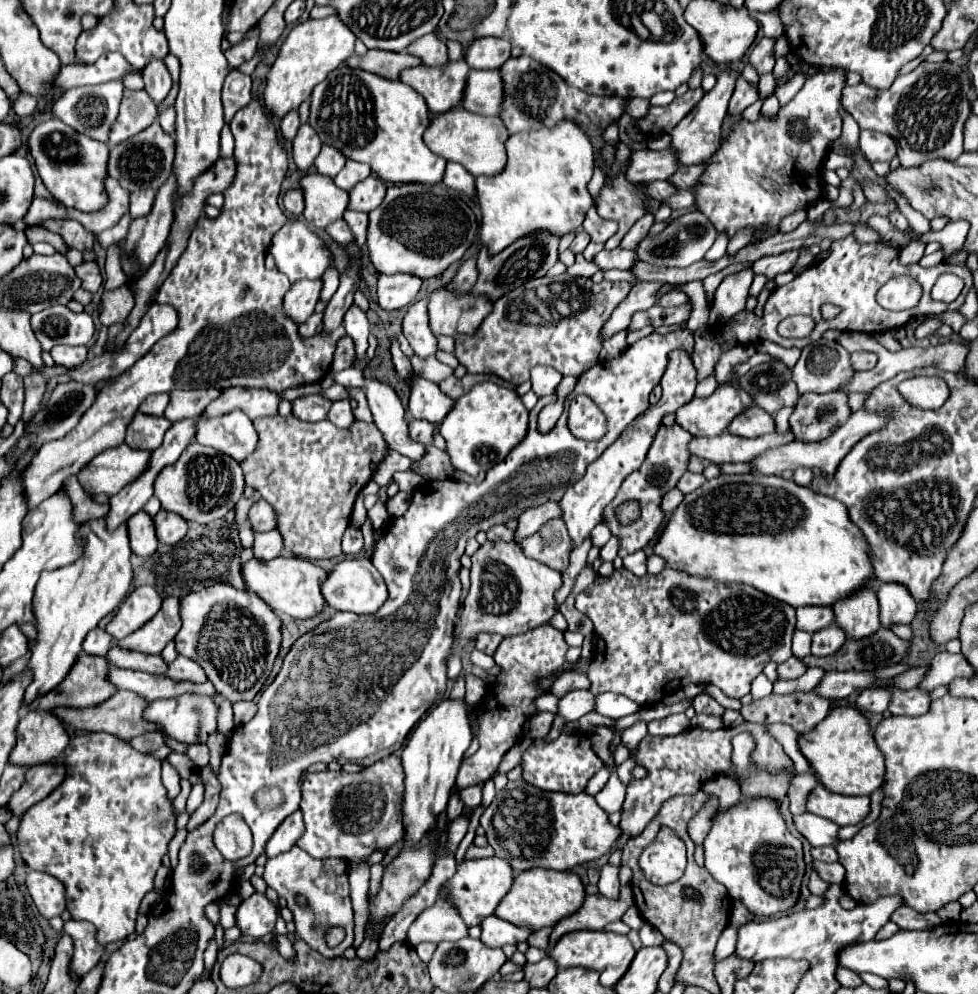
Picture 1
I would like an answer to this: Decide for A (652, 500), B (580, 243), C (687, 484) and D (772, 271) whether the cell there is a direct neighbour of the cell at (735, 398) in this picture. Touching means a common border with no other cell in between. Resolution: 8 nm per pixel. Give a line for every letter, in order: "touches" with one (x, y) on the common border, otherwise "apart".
A: touches (685, 429)
B: apart
C: apart
D: apart

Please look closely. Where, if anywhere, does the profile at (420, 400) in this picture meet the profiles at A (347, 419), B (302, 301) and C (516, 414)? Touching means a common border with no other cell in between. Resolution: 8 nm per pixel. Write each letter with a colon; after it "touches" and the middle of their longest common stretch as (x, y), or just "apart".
A: apart
B: apart
C: touches (446, 413)

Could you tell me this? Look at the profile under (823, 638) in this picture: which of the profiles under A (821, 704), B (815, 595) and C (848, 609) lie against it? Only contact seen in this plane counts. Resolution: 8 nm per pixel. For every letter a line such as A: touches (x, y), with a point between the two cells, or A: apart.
A: apart
B: apart
C: touches (840, 630)

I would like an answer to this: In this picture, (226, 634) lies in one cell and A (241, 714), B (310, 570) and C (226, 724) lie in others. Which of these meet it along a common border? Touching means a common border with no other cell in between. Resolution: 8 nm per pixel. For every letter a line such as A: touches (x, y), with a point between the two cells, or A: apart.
A: touches (242, 699)
B: touches (262, 600)
C: touches (227, 699)

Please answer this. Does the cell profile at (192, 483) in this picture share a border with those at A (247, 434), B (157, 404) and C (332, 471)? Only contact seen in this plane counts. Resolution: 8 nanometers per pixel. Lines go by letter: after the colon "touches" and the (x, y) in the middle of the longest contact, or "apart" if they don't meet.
A: touches (217, 450)
B: apart
C: touches (242, 473)

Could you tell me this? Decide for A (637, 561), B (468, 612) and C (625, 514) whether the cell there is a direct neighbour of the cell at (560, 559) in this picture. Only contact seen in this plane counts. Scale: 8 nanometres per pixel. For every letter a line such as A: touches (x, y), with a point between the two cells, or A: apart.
A: apart
B: touches (538, 560)
C: apart

